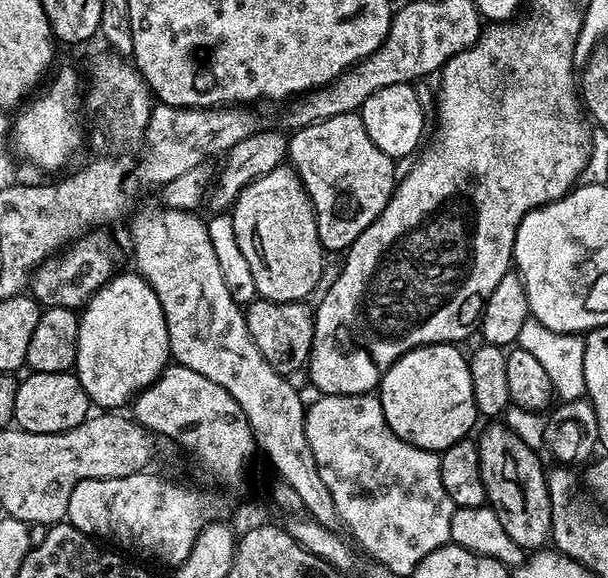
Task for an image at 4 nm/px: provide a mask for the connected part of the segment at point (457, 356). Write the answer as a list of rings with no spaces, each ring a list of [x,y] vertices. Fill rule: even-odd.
[[[454,343],[425,344],[422,348],[414,348],[400,356],[394,364],[382,373],[377,395],[383,407],[383,417],[396,434],[405,442],[418,448],[424,448],[436,454],[443,453],[459,440],[468,439],[472,435],[471,427],[481,413],[473,398],[473,382],[469,374],[469,360],[458,352]]]

